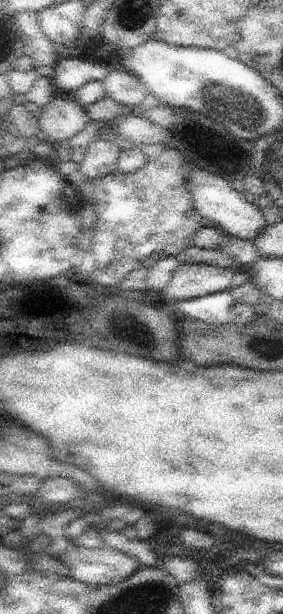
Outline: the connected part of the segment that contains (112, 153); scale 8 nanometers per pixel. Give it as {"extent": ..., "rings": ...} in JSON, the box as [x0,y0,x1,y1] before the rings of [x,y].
{"extent":[79,137,119,179],"rings":[[[97,137],[85,151],[83,161],[79,161],[79,173],[83,179],[93,179],[99,175],[107,175],[117,171],[117,157],[119,157],[119,143],[99,141]]]}

